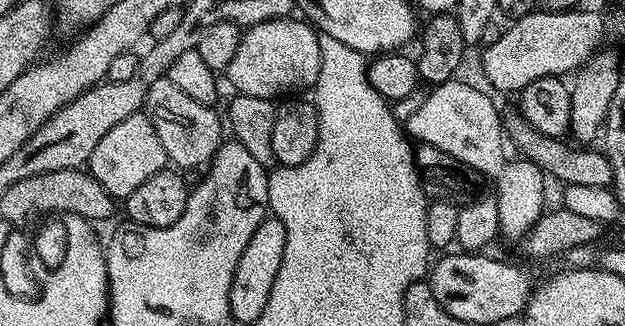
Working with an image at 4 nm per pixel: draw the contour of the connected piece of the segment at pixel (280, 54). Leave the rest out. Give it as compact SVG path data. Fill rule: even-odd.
M294 17L268 20L251 25L243 32L238 51L224 70L237 92L273 100L281 92L315 86L321 70L319 34L311 24L299 20Z

